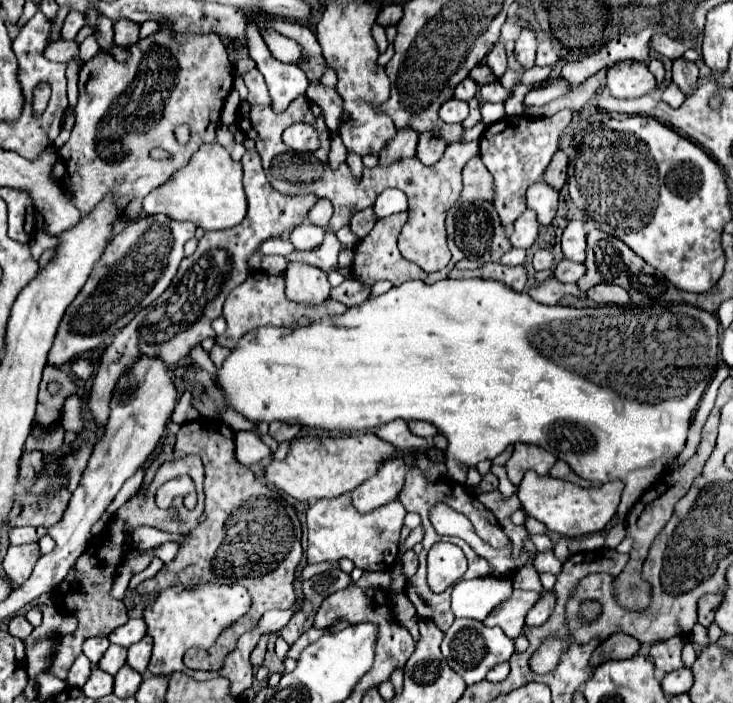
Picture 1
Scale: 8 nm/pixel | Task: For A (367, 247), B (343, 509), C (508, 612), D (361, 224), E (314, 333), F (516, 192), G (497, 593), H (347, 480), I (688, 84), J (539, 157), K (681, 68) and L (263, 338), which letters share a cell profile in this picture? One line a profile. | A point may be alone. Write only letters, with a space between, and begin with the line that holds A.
A
B
C
D
E L
F J
G
H
I K

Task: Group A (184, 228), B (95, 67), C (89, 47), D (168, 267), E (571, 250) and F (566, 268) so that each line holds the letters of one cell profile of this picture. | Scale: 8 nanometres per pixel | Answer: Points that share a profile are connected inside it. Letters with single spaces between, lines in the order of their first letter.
A D
B
C
E
F

